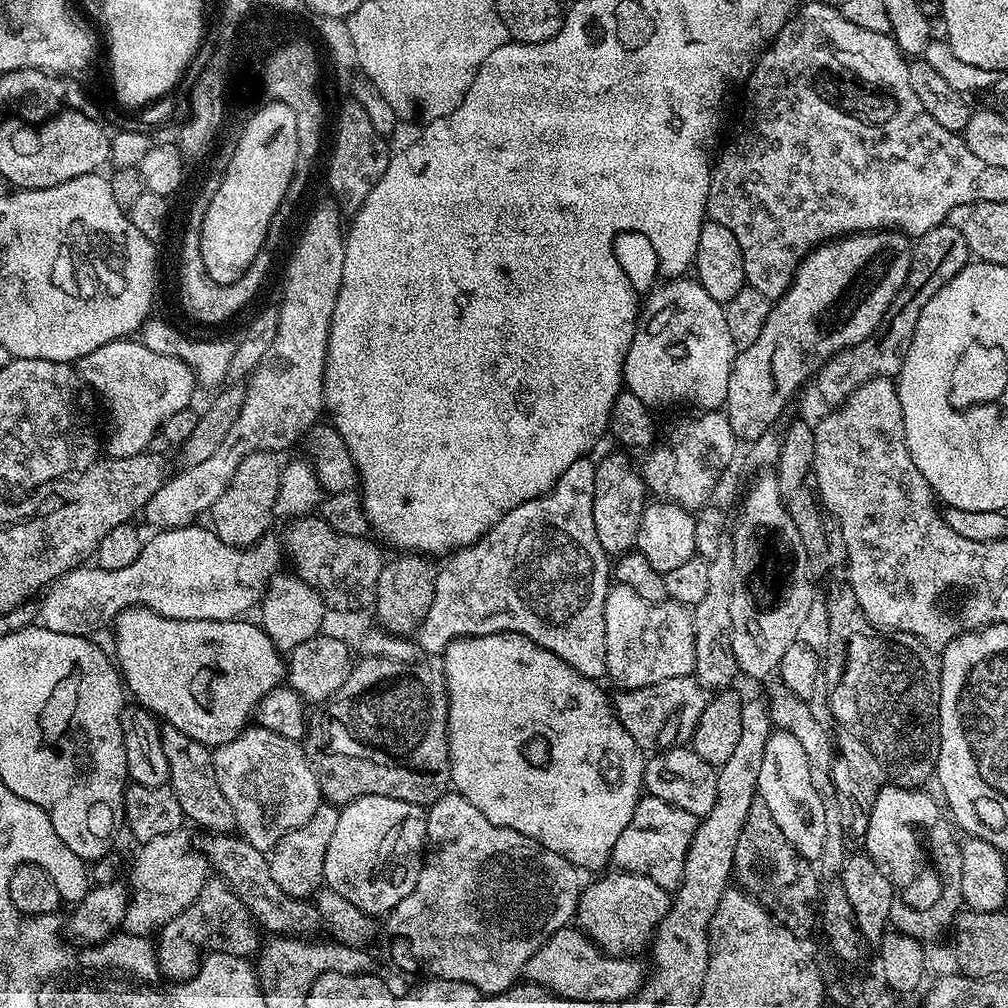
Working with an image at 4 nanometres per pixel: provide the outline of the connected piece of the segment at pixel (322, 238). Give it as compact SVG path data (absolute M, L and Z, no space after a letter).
M331 203L324 204L312 212L312 217L304 224L304 233L288 260L288 273L284 276L284 297L278 303L278 332L274 334L274 346L265 354L264 361L256 367L244 390L244 401L242 411L234 426L230 426L230 434L226 434L222 446L206 458L206 462L198 462L198 466L181 467L181 472L169 475L162 487L150 498L150 502L142 510L152 528L156 530L168 528L180 528L193 523L197 518L207 513L222 498L224 488L232 481L234 470L242 462L244 456L252 452L275 452L280 448L288 448L316 419L320 412L325 411L324 406L324 371L328 361L328 335L332 325L334 306L338 302L338 290L342 284L342 266L344 265L344 245L346 243L346 232L340 228L340 216L342 212L339 207Z

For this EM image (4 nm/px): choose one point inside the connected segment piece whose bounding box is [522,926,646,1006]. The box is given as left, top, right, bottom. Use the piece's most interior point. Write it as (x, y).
(586, 972)

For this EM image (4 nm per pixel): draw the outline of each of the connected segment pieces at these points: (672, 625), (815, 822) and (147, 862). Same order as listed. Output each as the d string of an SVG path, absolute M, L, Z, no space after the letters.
M613 583L608 589L608 597L602 605L606 618L606 658L604 667L607 679L612 679L617 689L631 689L650 686L666 678L689 675L696 665L694 658L694 626L692 612L683 604L661 602L655 604L630 586Z
M781 730L773 731L769 735L762 754L762 764L756 786L759 799L768 807L778 830L792 845L793 850L809 862L819 861L822 854L822 838L826 838L826 814L822 810L822 801L818 799L813 783L810 782L806 751L803 750L802 743L798 738Z
M183 831L171 832L139 845L140 853L132 860L130 895L123 923L129 933L155 933L171 925L199 900L204 881L210 876L210 866L197 849L197 853L192 849L184 835Z

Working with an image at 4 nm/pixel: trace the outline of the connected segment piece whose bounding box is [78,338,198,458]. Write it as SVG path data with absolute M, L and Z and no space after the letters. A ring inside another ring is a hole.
M132 338L112 340L80 358L78 371L85 384L102 401L103 407L104 404L108 407L106 452L109 457L130 458L145 451L155 436L157 439L164 420L189 407L193 403L192 395L198 392L198 380L186 376L192 372L187 362L154 353ZM166 368L172 368L174 372L166 372ZM182 368L187 369L180 380Z

